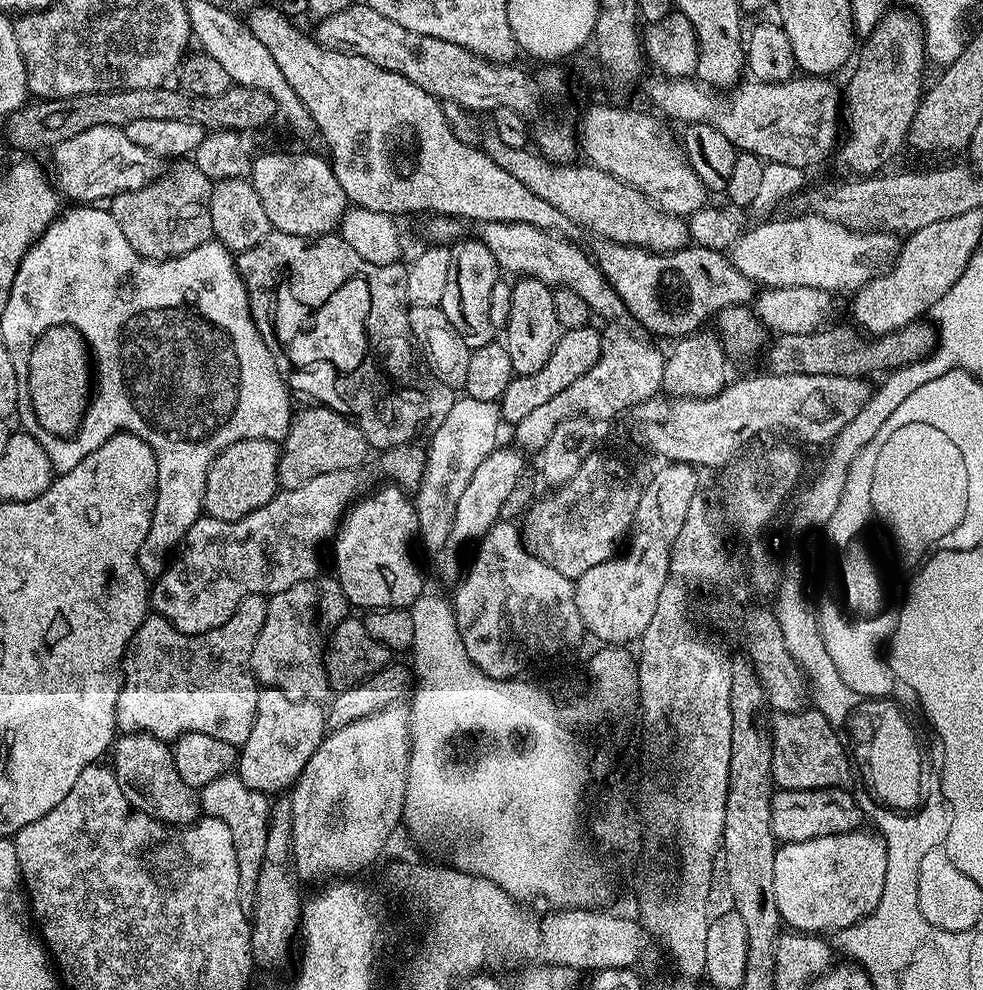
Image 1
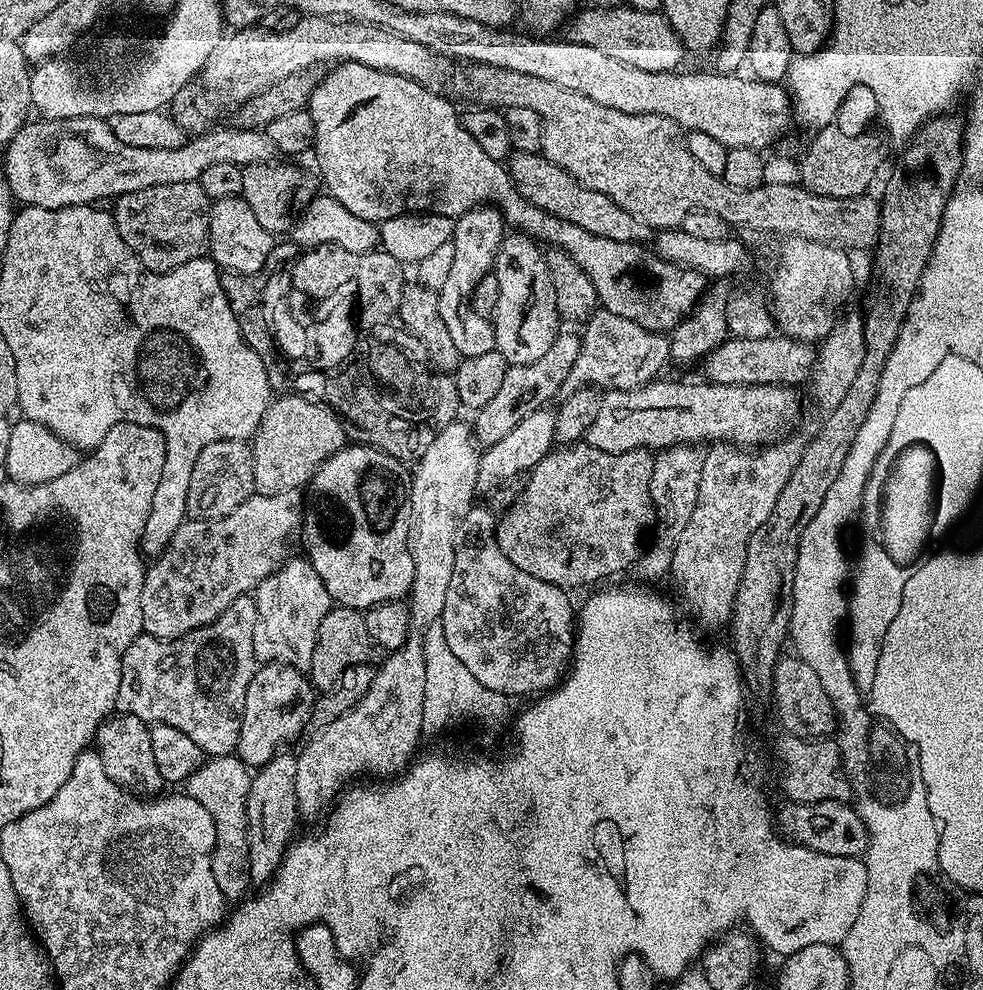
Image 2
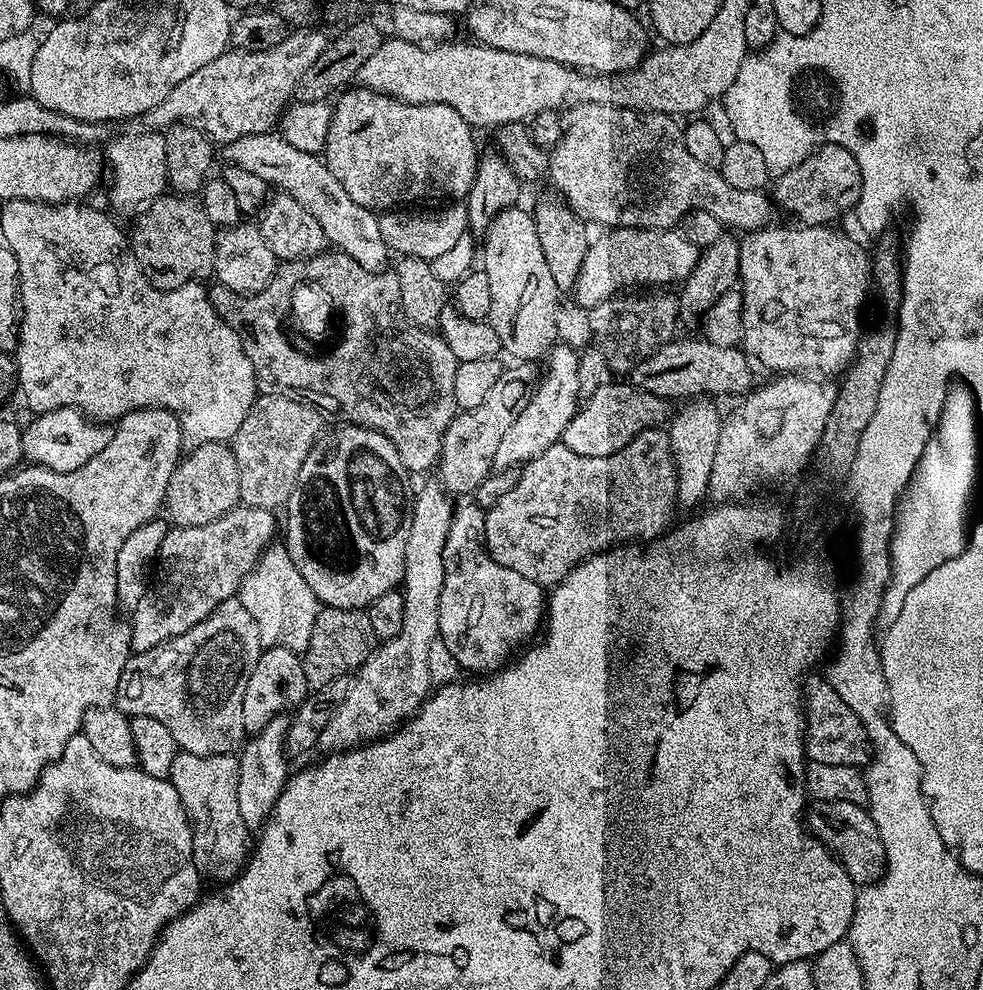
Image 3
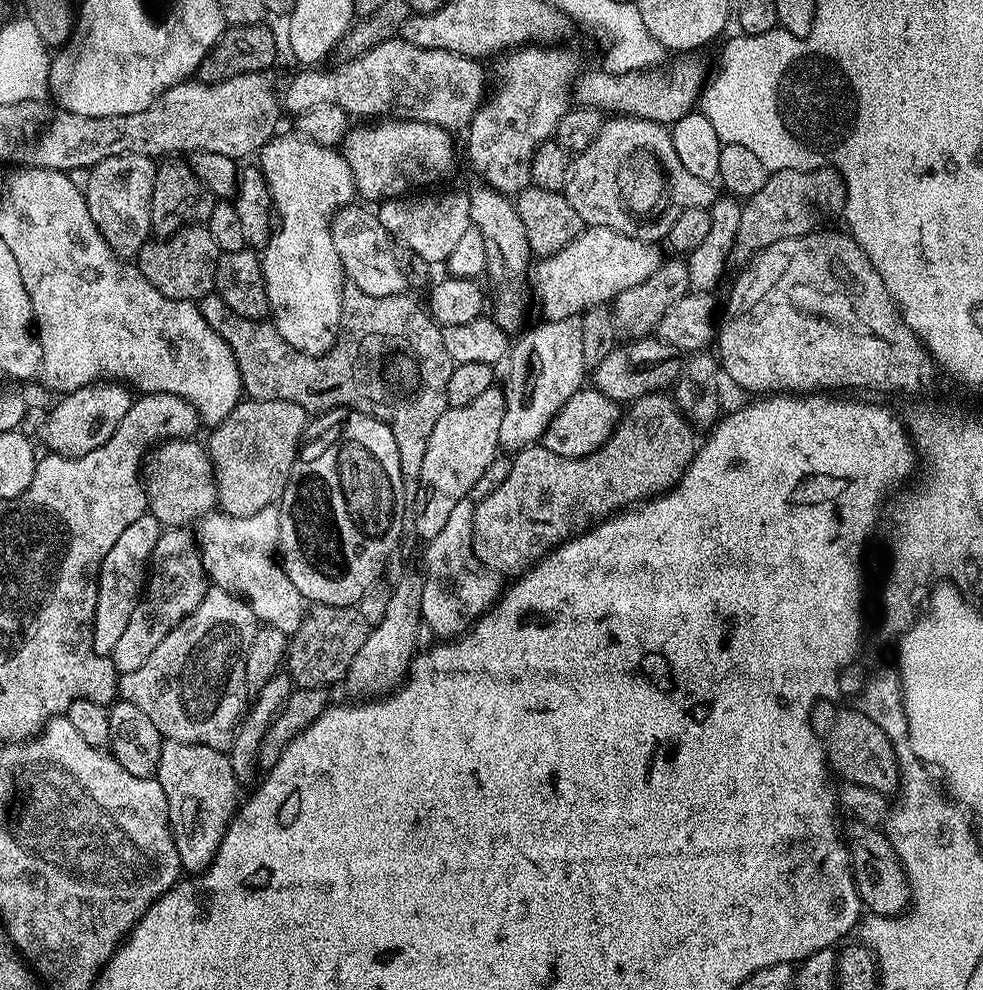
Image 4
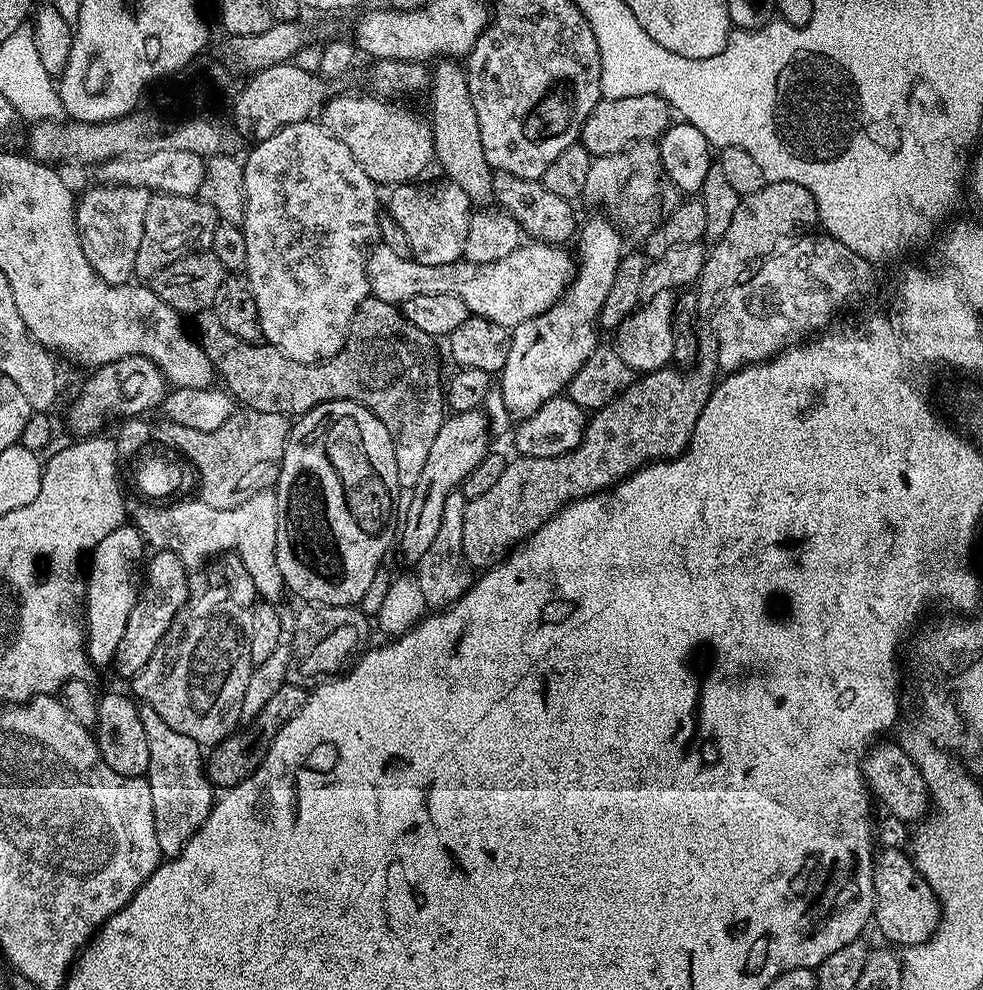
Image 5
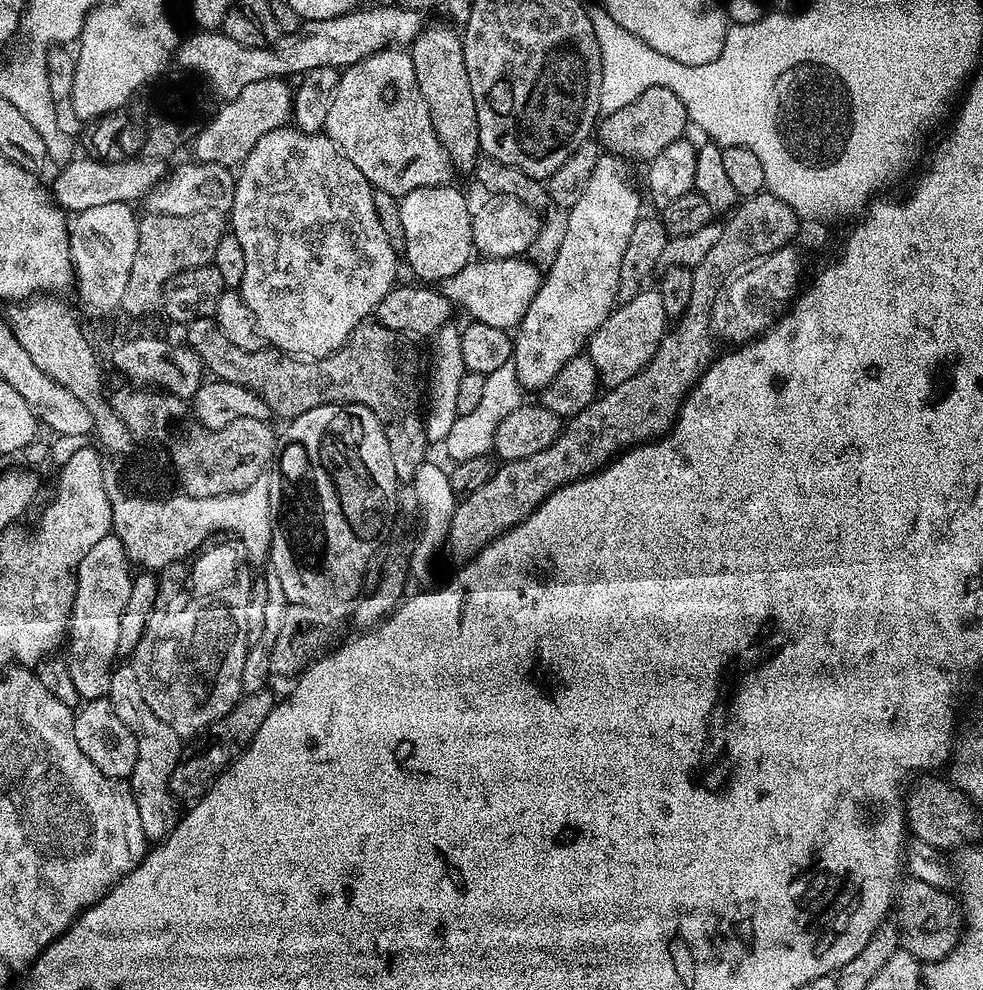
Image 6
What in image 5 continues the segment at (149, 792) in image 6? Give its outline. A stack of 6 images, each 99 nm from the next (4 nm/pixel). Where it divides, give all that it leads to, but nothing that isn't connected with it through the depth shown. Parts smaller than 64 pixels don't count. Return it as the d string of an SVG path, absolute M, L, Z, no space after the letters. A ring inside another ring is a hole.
M147 706L141 707L140 718L146 730L146 742L150 746L150 766L146 779L150 786L150 798L154 802L154 834L158 834L160 855L177 856L186 842L206 822L214 803L214 785L208 779L202 745L178 730L170 730L158 714Z

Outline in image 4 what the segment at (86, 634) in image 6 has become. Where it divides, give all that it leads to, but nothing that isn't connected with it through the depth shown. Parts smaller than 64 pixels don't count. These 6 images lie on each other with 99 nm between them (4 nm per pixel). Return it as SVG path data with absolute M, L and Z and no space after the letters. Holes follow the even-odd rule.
M147 512L142 518L138 518L137 521L122 530L121 537L114 542L110 553L106 554L106 558L103 559L99 572L98 602L95 606L95 626L93 628L93 644L99 656L109 657L117 641L122 638L132 612L145 591L145 572L154 546L158 543L158 538L163 531L163 525L160 525L152 513Z

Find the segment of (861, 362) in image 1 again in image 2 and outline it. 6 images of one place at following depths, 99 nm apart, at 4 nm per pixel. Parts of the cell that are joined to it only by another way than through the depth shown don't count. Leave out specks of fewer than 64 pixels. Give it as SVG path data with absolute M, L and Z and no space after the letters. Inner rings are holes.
M783 334L766 338L729 338L722 346L704 357L705 381L714 384L786 384L800 386L816 367L817 349L809 341L794 340Z

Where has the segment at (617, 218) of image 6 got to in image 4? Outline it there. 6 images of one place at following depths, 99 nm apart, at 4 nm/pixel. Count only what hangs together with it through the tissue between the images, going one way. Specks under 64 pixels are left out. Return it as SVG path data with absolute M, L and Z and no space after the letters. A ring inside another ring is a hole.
M579 319L571 320L544 320L532 329L521 331L518 339L510 348L507 357L508 381L502 384L506 398L506 414L502 414L502 430L500 442L505 449L519 450L535 445L541 439L561 406L568 401L585 383L586 369L582 358L582 326Z

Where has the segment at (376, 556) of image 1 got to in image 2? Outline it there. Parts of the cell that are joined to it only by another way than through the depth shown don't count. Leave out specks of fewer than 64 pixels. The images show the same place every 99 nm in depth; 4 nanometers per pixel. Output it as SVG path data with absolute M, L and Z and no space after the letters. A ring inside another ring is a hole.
M355 442L356 444L349 443L347 446L343 448L339 448L338 451L333 454L328 460L322 462L320 468L317 468L316 473L311 478L310 481L310 489L312 488L312 498L310 494L310 503L304 509L304 525L303 525L303 535L302 535L302 552L303 555L309 560L314 566L314 570L318 570L318 578L322 578L322 586L326 586L326 590L329 594L331 594L333 601L339 607L342 608L354 608L357 610L367 610L373 608L375 604L381 604L382 602L390 602L391 600L404 600L405 597L411 593L412 583L414 582L414 558L410 554L410 550L408 549L408 538L410 535L410 521L412 519L412 503L408 501L408 494L410 491L410 472L407 468L405 461L396 460L390 454L386 454L382 450L378 450L377 448L372 447L371 444L366 444L363 442Z

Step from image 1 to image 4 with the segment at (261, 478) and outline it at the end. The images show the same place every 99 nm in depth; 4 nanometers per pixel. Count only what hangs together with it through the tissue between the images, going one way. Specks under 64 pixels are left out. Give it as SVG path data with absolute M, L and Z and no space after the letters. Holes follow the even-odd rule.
M173 438L163 441L148 460L151 469L146 470L143 479L148 498L148 512L152 513L165 529L184 528L199 521L200 517L209 515L217 507L212 460L207 447L198 441L196 438Z

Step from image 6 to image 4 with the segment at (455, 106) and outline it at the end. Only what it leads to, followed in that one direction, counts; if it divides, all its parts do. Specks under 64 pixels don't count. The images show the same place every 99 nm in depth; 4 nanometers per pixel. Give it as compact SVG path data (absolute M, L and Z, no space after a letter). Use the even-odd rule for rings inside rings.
M476 182L473 188L467 189L470 198L470 218L472 227L482 234L482 242L486 242L487 275L492 275L496 284L504 284L500 292L500 301L496 304L494 319L502 330L509 334L521 331L520 323L524 320L524 292L520 289L519 280L529 275L530 265L534 257L526 242L526 226L522 226L522 218L518 218L515 203L503 192L495 192L483 182Z

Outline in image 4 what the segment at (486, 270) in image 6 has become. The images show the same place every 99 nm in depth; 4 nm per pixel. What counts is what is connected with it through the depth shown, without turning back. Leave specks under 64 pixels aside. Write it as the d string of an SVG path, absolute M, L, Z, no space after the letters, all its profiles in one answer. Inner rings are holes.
M357 206L340 209L332 222L334 248L344 266L345 277L351 287L362 290L362 294L374 294L374 298L386 298L404 292L406 277L400 268L398 248L375 211L363 212ZM585 227L565 248L558 250L553 256L546 256L535 261L530 272L530 281L536 287L536 296L540 299L540 312L544 320L571 320L579 317L586 308L599 304L608 304L616 299L622 290L630 290L630 286L638 286L638 282L646 282L654 270L662 263L662 255L655 243L638 238L630 238L626 234L618 234L609 228Z

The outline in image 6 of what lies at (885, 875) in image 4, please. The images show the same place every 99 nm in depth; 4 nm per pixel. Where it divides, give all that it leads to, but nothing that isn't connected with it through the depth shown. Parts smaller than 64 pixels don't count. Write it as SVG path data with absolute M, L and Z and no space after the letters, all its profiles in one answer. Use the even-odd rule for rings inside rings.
M911 878L899 885L894 901L894 920L900 933L900 948L925 965L937 964L958 947L966 931L963 907L951 891Z

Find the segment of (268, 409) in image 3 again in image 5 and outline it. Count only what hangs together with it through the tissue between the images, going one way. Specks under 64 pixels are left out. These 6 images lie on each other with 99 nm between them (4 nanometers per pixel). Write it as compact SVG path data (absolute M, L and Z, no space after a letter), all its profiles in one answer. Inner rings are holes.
M240 408L233 411L230 418L216 432L193 430L178 426L176 423L161 423L158 438L164 446L176 448L186 459L190 460L198 472L200 480L199 499L216 510L230 510L241 505L247 498L258 492L269 491L280 473L281 458L285 452L288 433L291 431L289 419L280 414L271 414L253 408Z

